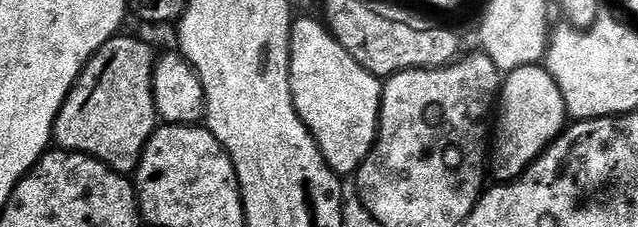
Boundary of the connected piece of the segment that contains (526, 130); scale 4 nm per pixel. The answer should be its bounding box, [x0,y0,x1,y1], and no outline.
[490,64,569,183]

